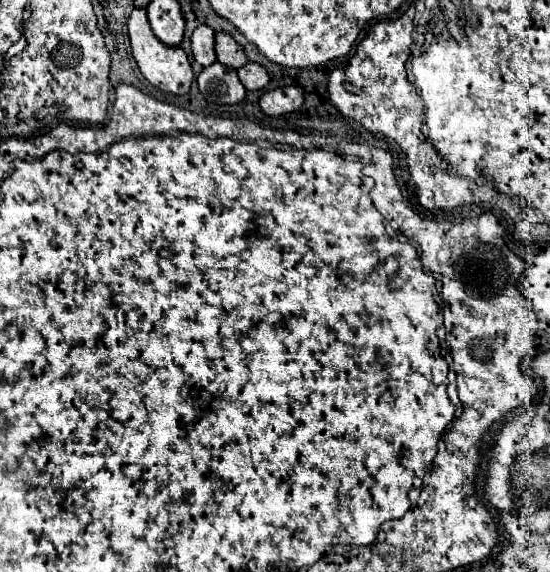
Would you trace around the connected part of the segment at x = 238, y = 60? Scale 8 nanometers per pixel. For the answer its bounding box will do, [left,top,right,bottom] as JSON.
[215,32,247,70]

